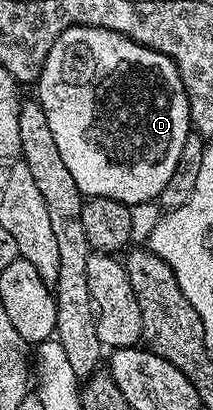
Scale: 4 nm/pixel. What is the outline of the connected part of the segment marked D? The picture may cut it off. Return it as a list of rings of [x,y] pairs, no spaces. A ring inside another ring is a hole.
[[[73,26],[63,32],[52,44],[52,52],[48,52],[48,60],[42,69],[42,75],[36,83],[36,101],[44,108],[44,116],[48,116],[48,128],[52,128],[52,136],[56,136],[56,149],[67,166],[68,172],[72,172],[72,180],[76,180],[76,188],[86,198],[107,198],[122,202],[131,208],[138,208],[141,202],[154,202],[164,192],[165,186],[173,180],[181,154],[188,147],[190,134],[192,135],[192,123],[190,120],[190,101],[184,88],[184,80],[176,68],[176,64],[168,56],[156,52],[152,48],[144,48],[136,44],[131,38],[126,38],[115,30],[104,28],[92,28],[91,26]]]

